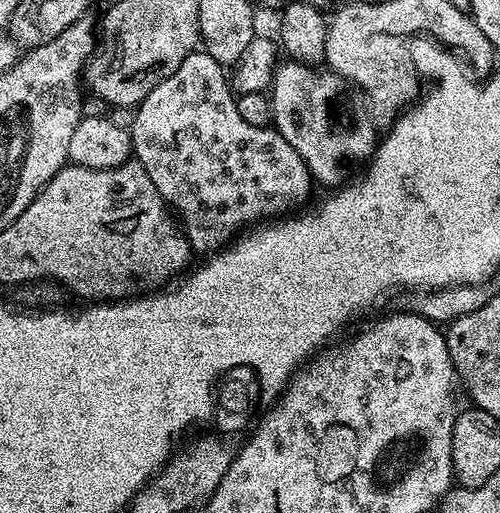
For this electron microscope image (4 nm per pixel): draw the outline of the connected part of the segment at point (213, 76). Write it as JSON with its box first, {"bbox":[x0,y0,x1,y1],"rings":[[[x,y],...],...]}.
{"bbox":[129,52,313,255],"rings":[[[196,52],[190,54],[184,60],[181,68],[177,68],[177,72],[173,72],[173,76],[161,80],[161,84],[157,84],[157,88],[153,88],[153,92],[149,92],[149,96],[145,96],[145,100],[134,107],[135,119],[132,120],[131,124],[129,123],[134,159],[143,165],[145,172],[149,172],[149,180],[153,180],[157,192],[161,192],[161,196],[168,207],[172,211],[178,212],[180,210],[183,213],[181,226],[185,231],[187,241],[191,244],[192,251],[196,255],[210,255],[212,252],[228,245],[244,228],[250,227],[252,224],[262,223],[264,220],[274,219],[284,212],[294,211],[291,210],[294,206],[300,205],[299,207],[302,207],[304,205],[302,202],[310,196],[311,186],[313,187],[313,179],[309,168],[305,164],[305,160],[301,160],[301,156],[297,156],[297,148],[293,148],[293,144],[289,144],[289,140],[285,140],[285,136],[278,134],[271,126],[258,126],[257,124],[247,123],[242,118],[241,112],[237,112],[235,100],[236,95],[232,91],[224,67],[220,66],[217,60],[213,60],[213,56],[209,56],[205,52]]]}

